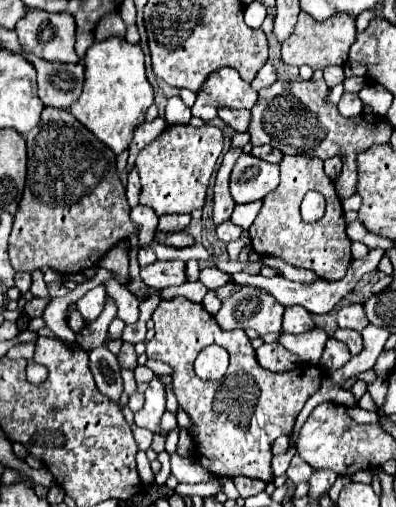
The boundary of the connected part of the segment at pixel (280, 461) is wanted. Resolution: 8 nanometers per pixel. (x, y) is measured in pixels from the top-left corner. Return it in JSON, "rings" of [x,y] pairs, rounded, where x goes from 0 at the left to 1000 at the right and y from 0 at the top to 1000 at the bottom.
{"rings":[[[730,852],[730,884],[725,884],[725,892],[699,895],[699,899],[689,899],[689,907],[684,907],[684,935],[689,935],[689,943],[720,935],[720,927],[730,923],[735,903],[740,903],[745,895],[750,895],[750,888],[745,888],[745,876],[740,876],[740,852]]]}

